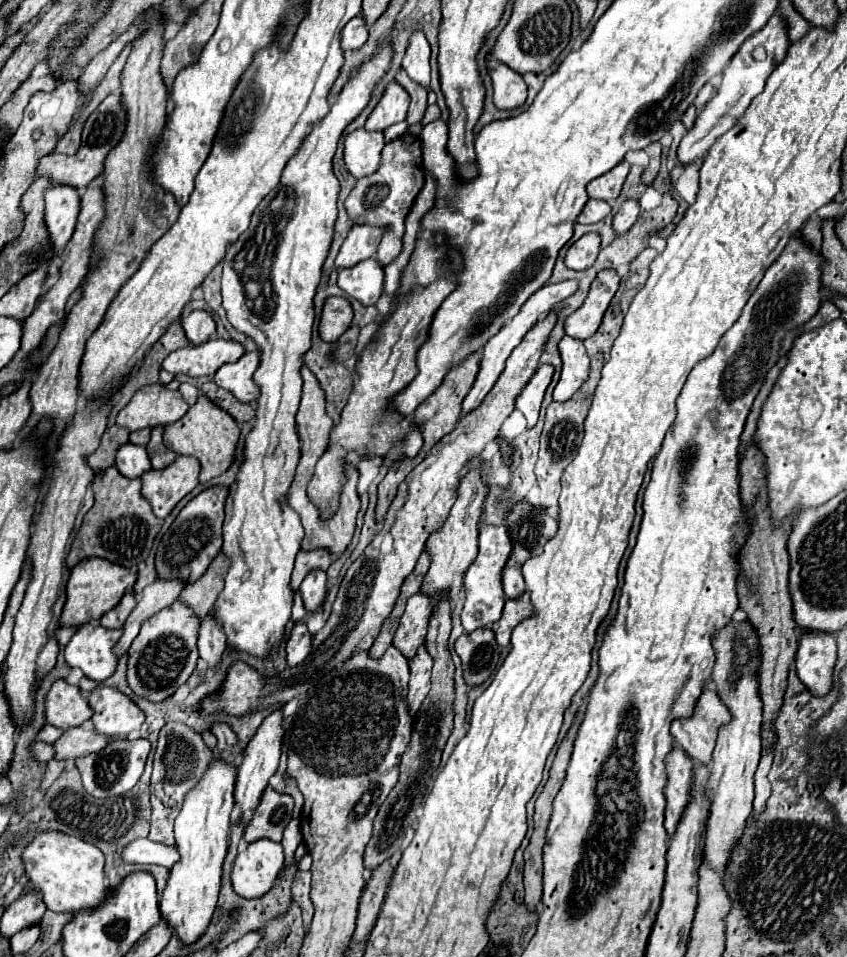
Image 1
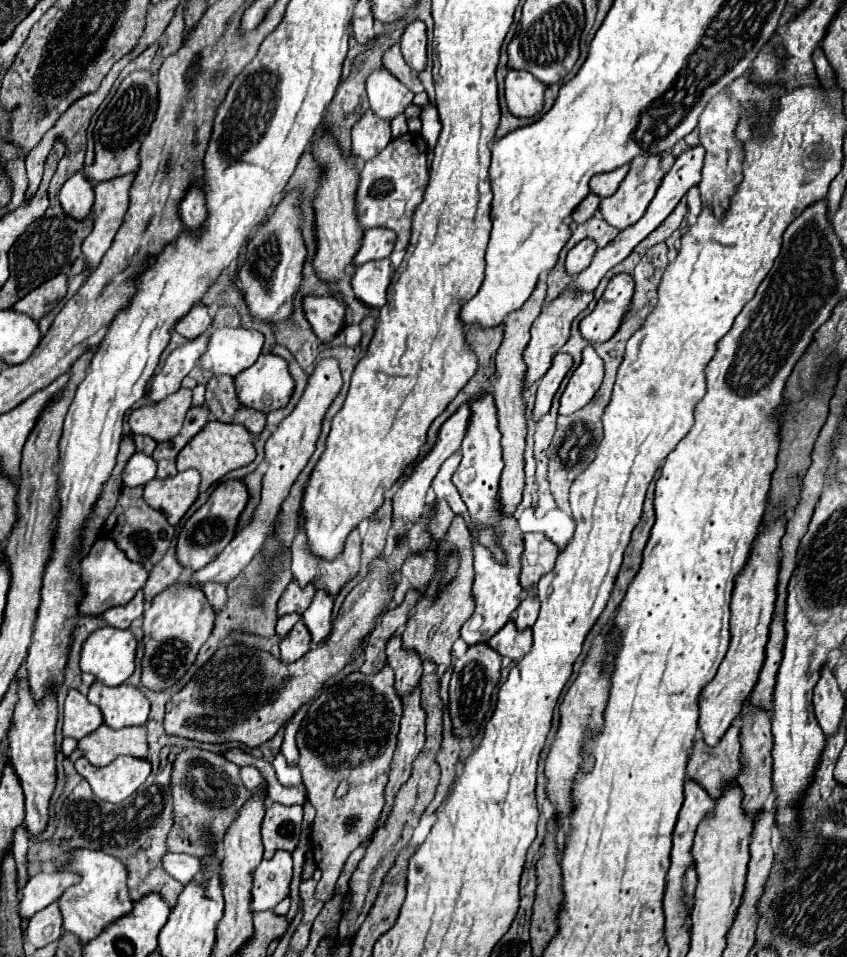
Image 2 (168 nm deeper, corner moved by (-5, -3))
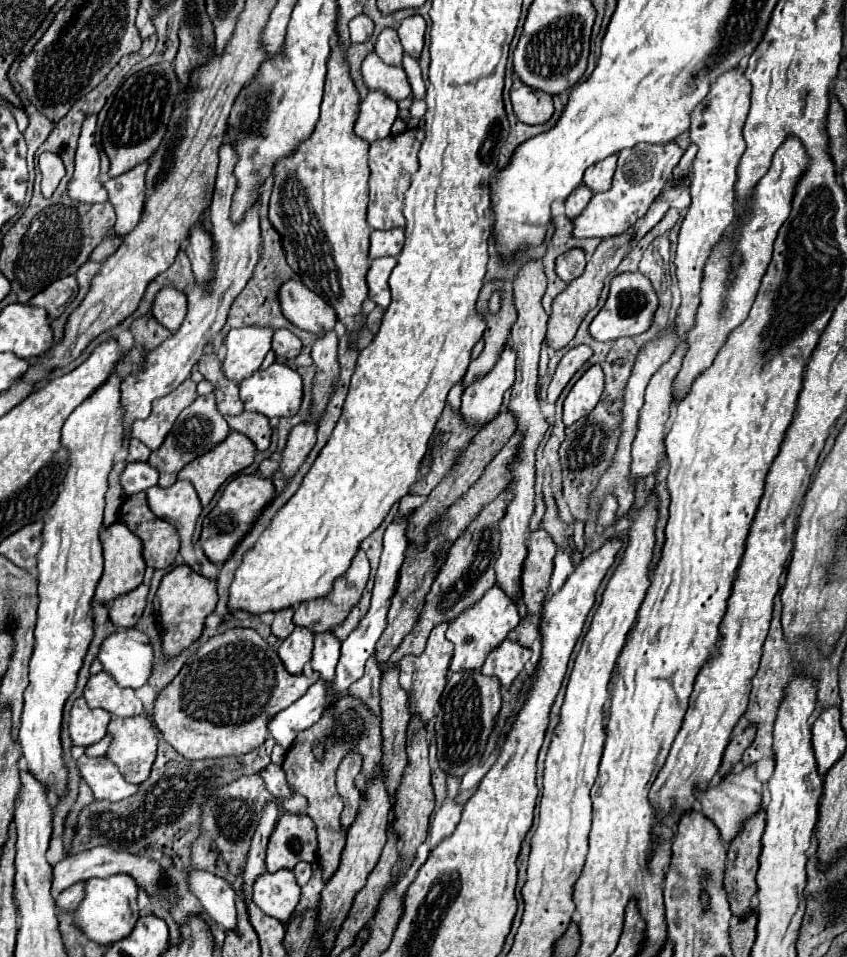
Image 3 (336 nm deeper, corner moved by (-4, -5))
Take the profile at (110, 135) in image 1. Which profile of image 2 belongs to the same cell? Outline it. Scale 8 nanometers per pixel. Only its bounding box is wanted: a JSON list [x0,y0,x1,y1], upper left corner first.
[84,70,158,182]

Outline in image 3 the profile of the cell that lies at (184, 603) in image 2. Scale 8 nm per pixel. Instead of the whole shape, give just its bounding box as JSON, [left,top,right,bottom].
[153,564,217,658]

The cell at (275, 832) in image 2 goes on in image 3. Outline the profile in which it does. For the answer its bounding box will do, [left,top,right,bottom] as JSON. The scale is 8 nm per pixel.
[265,812,317,872]

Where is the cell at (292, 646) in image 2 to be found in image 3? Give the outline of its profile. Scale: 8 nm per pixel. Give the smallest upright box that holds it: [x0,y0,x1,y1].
[277,626,313,674]

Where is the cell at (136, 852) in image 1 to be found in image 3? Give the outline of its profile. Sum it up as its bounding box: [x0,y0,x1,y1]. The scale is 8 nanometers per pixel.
[187,868,237,930]

